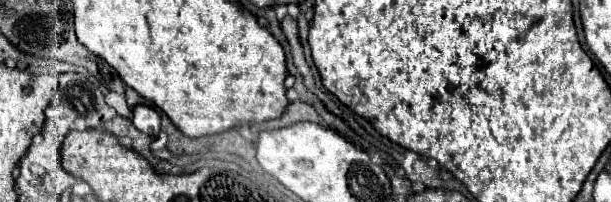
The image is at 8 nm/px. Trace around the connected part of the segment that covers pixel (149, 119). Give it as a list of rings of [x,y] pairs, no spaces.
[[[135,105],[131,121],[139,131],[143,131],[149,137],[155,137],[159,133],[159,129],[161,129],[159,113],[153,107],[147,107],[147,105]]]

